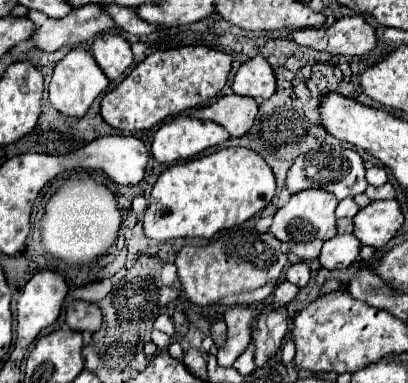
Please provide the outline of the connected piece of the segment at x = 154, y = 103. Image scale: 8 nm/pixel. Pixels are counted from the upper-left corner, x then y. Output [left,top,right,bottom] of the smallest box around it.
[100,45,232,133]

